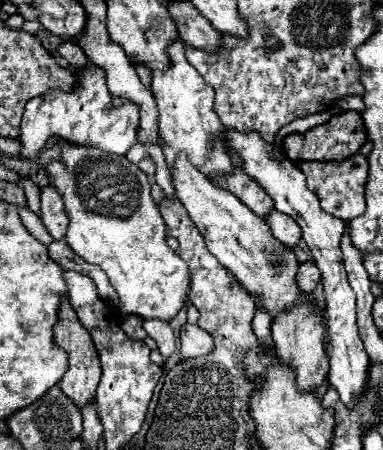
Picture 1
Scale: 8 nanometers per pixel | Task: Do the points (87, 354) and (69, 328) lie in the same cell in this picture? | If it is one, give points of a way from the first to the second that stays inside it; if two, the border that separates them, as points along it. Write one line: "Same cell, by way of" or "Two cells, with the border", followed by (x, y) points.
Same cell, by way of (77, 338)

